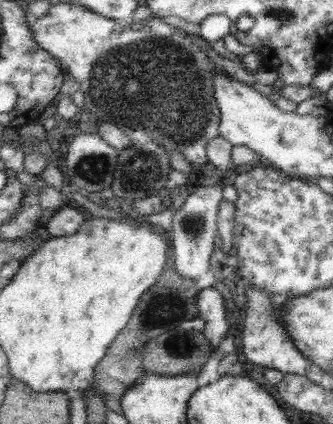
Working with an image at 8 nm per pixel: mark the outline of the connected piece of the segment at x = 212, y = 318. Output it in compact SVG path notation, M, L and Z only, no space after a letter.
M207 287L199 291L200 314L199 317L205 321L205 336L211 340L211 344L218 349L219 343L223 341L227 331L229 331L229 315L227 315L227 305L225 305L225 297L221 295L219 290L213 287Z

